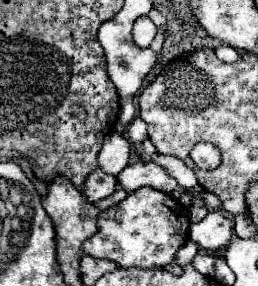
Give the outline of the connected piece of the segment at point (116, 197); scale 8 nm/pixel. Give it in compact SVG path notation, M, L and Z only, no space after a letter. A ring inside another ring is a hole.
M118 188L112 196L108 196L108 198L100 200L100 202L96 202L96 208L98 208L98 210L106 210L106 208L110 208L110 206L118 204L122 198L126 198L126 192L124 192L122 188Z

